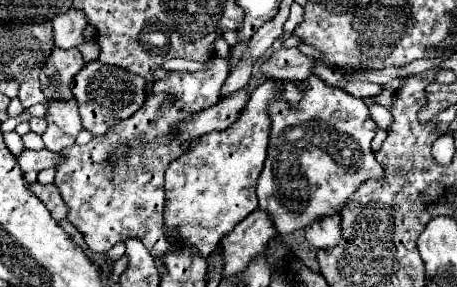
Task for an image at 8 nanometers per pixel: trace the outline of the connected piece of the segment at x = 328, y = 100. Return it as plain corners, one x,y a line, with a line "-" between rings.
317,75
297,83
301,87
301,101
291,105
283,99
283,87
277,87
277,95
271,99
267,115
271,119
269,147
265,167
257,181
257,197
259,209
267,211
275,229
279,233
293,233
299,229
307,229
315,221
341,213
347,199
369,179
381,179
385,169
377,163
375,153
371,151
371,139
375,137
377,123
371,119
367,105
363,99
349,95
341,87
329,87

